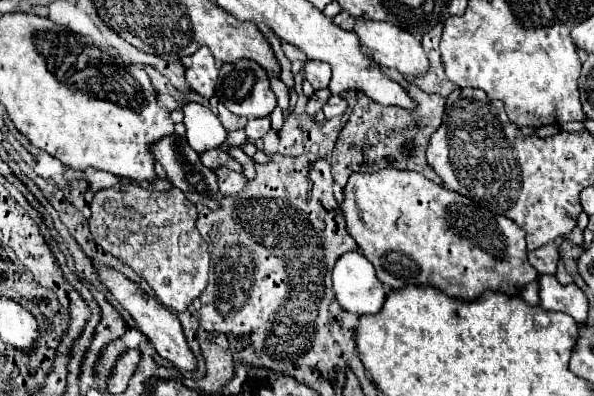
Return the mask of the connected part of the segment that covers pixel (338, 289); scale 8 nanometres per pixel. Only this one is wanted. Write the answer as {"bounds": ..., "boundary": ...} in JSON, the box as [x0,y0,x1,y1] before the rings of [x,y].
{"bounds":[333,251,385,315],"boundary":[[[349,251],[337,259],[333,291],[339,305],[355,315],[377,313],[385,301],[385,289],[375,277],[373,265],[359,251]]]}

